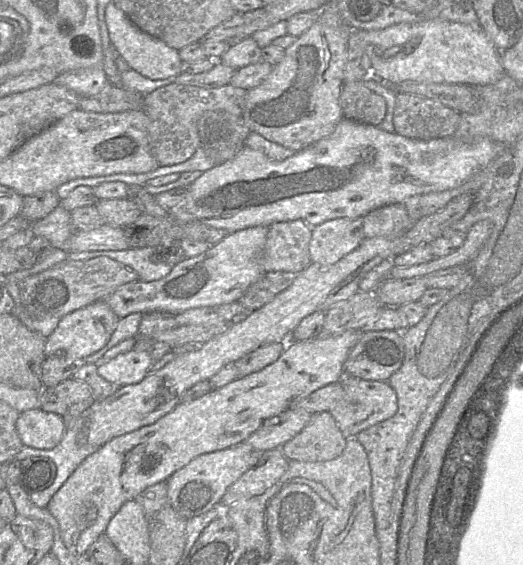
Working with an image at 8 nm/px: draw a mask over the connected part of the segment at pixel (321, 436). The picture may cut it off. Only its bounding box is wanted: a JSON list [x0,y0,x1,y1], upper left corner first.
[280,412,347,462]

